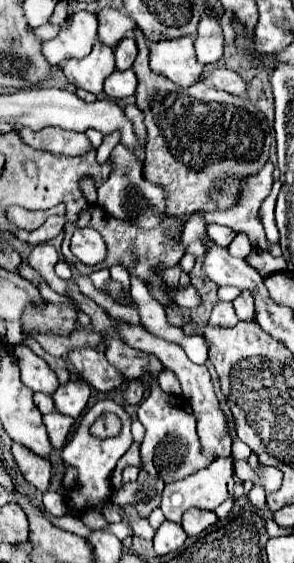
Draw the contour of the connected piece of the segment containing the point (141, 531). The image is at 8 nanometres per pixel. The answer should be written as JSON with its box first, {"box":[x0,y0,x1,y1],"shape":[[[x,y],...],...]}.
{"box":[125,507,155,539],"shape":[[[125,507],[125,513],[127,513],[127,517],[131,519],[131,527],[133,527],[133,533],[135,533],[137,537],[153,539],[155,531],[153,531],[153,527],[149,525],[149,521],[147,521],[147,519],[139,519],[139,517],[137,517],[137,513],[133,511],[133,507]]]}

